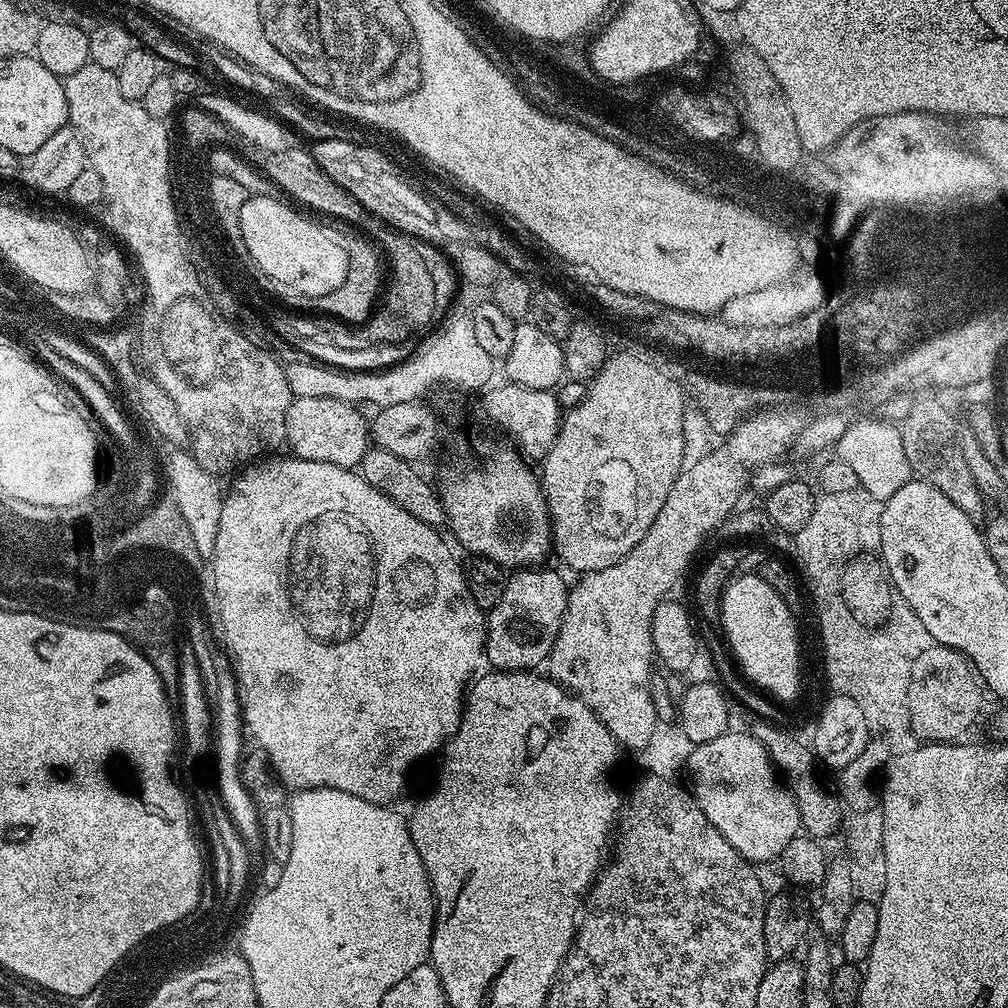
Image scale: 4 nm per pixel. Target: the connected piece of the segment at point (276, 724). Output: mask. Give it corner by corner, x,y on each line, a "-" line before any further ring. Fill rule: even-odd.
264,458
259,462
253,462
243,469
232,480
227,495
224,497
222,513
224,514
224,532
220,532
220,544
216,544
216,581
220,587
220,612
224,612
224,628
228,628
228,644
232,644
236,651
236,661
240,664
240,677
236,679
239,689
240,707
243,709
243,733
254,736
259,751
267,756
271,771
289,789
299,790
301,788
329,788
330,790
342,790
346,794
354,794
354,798
362,798
371,804
391,805
391,800
396,800
404,792
404,783
408,780
408,771
415,766
419,760
424,760
435,754
440,749
444,739
452,739
456,729
460,726
460,718
464,714
466,703
466,685
473,679
477,671
476,663
484,656
484,637
486,635
486,612
474,602
470,594
470,586
466,586
466,578
461,561
456,561
454,553
448,549
448,544
439,536
433,525
414,518
414,514
406,514
402,506
390,502
386,494
374,490
370,482
366,482
359,471
334,466
330,462
314,462
313,460
301,460
299,458
287,458
288,460
272,460
276,458

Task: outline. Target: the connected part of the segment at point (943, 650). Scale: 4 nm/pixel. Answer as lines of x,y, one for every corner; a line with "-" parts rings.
938,644
932,652
916,655
911,659
908,692
904,698
912,704
912,718
917,730
917,739
924,742
956,742
963,732
972,728
980,716
984,704
985,689
972,662
967,656

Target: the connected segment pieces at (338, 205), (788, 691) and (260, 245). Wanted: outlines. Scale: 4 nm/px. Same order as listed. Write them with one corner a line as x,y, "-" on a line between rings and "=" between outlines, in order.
251,144
248,150
243,152
249,155
254,168
276,183
289,201
297,205
305,204
300,206
305,209
313,208
324,216
337,216
338,219
353,224
356,230
367,234
385,253
388,251
392,255
386,260
387,267
388,264
392,267
392,281
389,284
387,281
382,306
377,307
359,326
343,323
340,328
332,328
332,336
336,336
337,346
344,344
344,348
359,350
371,340
404,340
404,336
412,336
412,332
431,332
439,324
440,319
454,303
452,295
458,291
457,273
439,248
396,231
390,225
384,224
375,214
368,212
334,178
323,172
322,166
315,161
307,147
262,150
262,146
=
737,575
731,580
720,604
720,620
728,635
727,647
739,671
757,689
777,701
790,698
796,693
796,651
792,620
786,618
788,606
764,577
744,575
=
249,195
240,215
242,245
264,276
301,292
301,297
330,294
346,279
349,249
345,245
343,248
322,225
307,220
303,211
295,210
300,211
280,198

